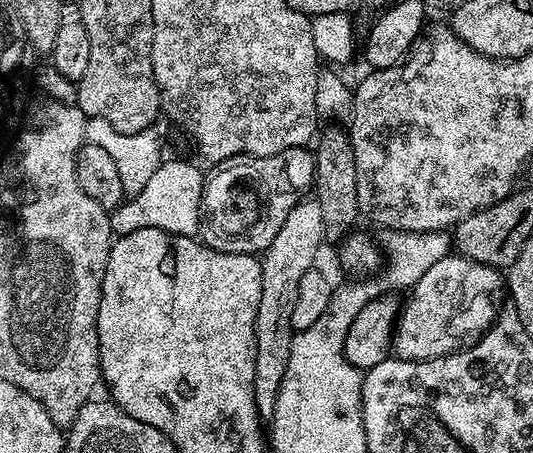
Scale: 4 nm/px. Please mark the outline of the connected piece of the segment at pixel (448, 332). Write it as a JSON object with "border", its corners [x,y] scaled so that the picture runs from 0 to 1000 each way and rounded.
{"border":[[[844,556],[824,583],[809,583],[786,618],[773,625],[767,660],[758,660],[752,689],[745,695],[745,715],[737,733],[735,779],[765,799],[799,799],[811,790],[837,790],[841,781],[886,764],[910,737],[932,702],[936,669],[944,658],[944,605],[927,587],[899,583],[867,561]]]}

